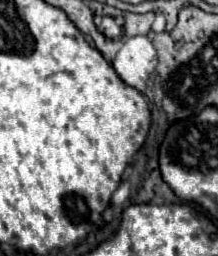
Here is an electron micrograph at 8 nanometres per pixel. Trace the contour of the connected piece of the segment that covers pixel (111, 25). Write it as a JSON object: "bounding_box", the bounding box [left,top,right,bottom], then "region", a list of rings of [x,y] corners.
{"bounding_box":[95,17,121,39],"region":[[[95,17],[95,25],[109,39],[121,37],[121,27],[119,27],[119,23],[113,17]]]}

